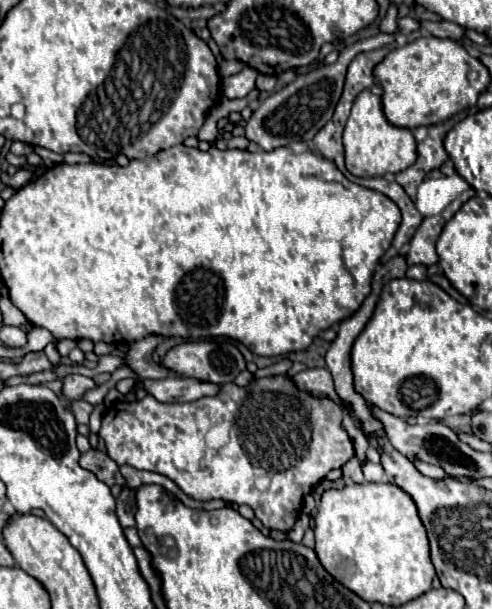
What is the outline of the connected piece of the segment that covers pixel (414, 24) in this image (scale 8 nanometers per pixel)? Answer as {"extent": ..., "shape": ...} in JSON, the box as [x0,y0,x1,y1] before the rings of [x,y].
{"extent":[398,16,420,36],"shape":[[[404,16],[404,18],[398,20],[398,26],[400,26],[400,32],[402,32],[404,36],[408,36],[412,30],[420,30],[420,20],[410,18],[410,16]]]}

